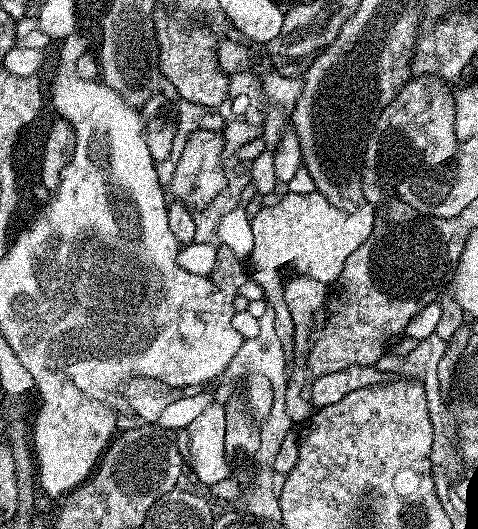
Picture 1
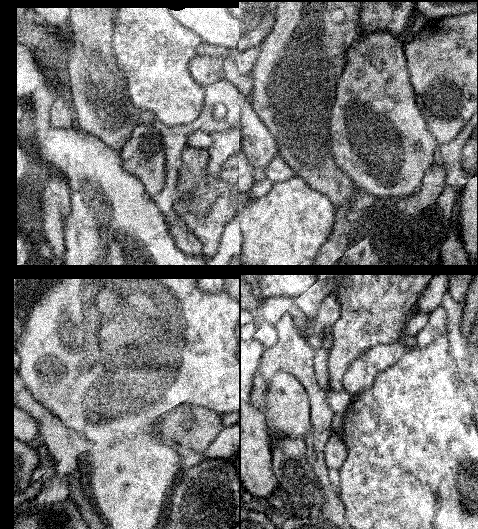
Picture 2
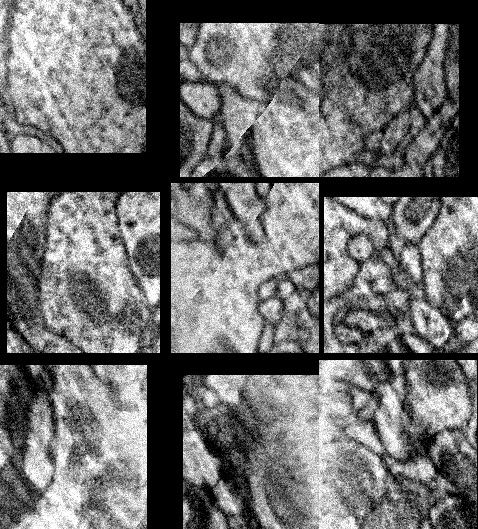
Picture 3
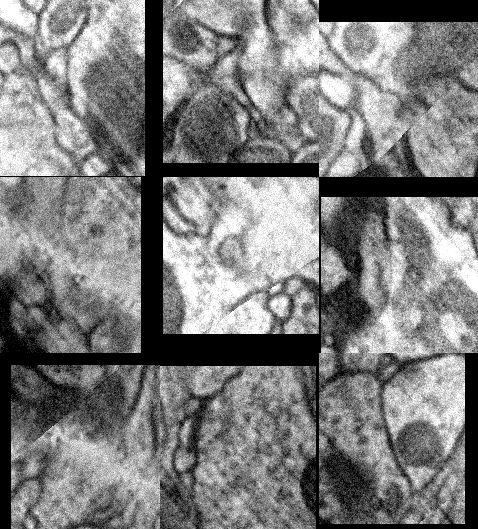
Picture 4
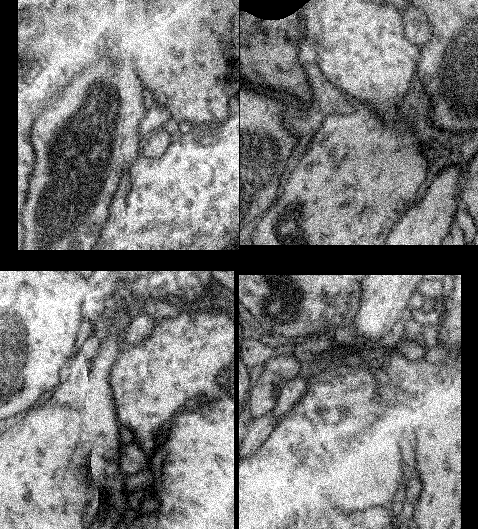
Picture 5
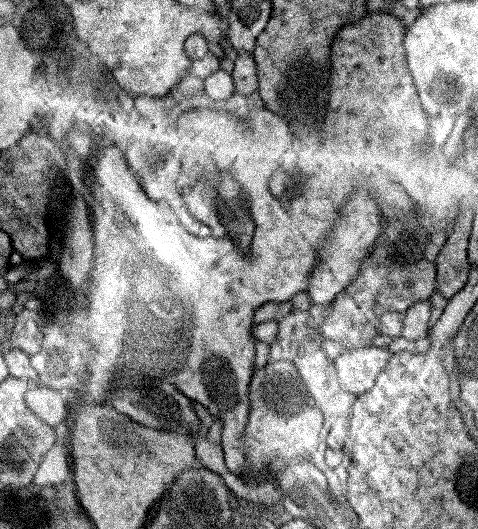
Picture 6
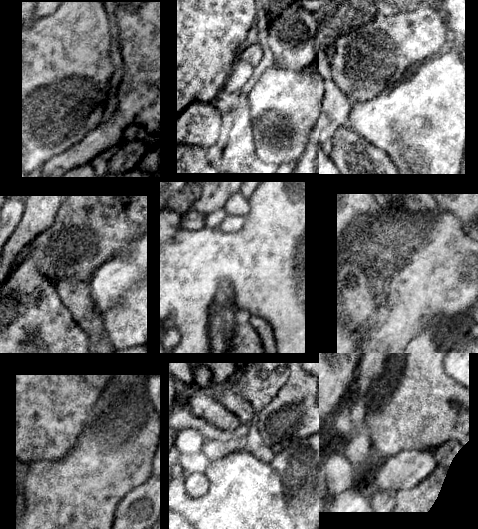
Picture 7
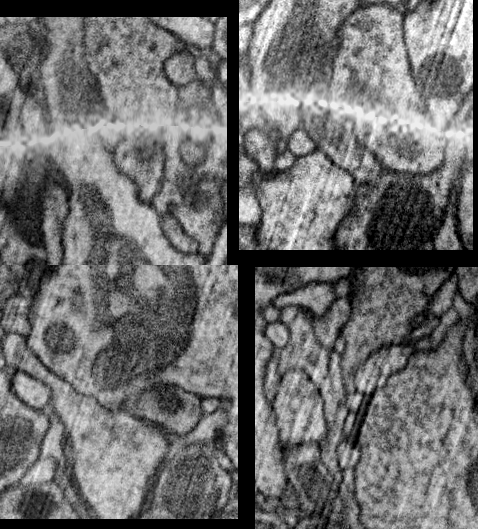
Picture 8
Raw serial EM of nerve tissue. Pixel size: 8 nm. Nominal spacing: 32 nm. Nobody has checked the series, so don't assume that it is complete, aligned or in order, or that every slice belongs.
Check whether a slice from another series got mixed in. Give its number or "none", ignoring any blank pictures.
5

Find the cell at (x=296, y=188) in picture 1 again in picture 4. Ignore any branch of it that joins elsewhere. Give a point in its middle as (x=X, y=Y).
(x=95, y=167)

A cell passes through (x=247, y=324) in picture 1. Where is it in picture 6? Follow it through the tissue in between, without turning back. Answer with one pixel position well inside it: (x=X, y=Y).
(x=268, y=332)

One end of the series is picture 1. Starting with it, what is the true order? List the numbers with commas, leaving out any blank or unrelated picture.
1, 2, 8, 4, 3, 7, 6

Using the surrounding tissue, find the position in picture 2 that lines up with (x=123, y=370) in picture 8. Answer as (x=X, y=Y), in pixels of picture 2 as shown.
(x=114, y=404)

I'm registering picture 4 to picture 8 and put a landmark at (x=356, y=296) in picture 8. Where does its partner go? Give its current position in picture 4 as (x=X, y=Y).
(x=47, y=475)

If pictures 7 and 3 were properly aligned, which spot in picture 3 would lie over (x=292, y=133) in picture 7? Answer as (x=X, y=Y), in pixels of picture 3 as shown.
(x=421, y=376)

